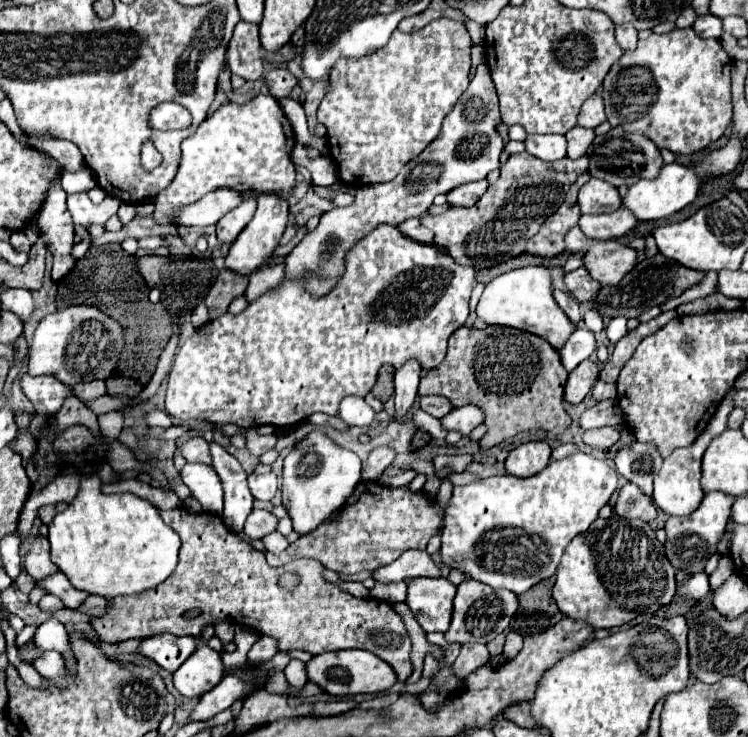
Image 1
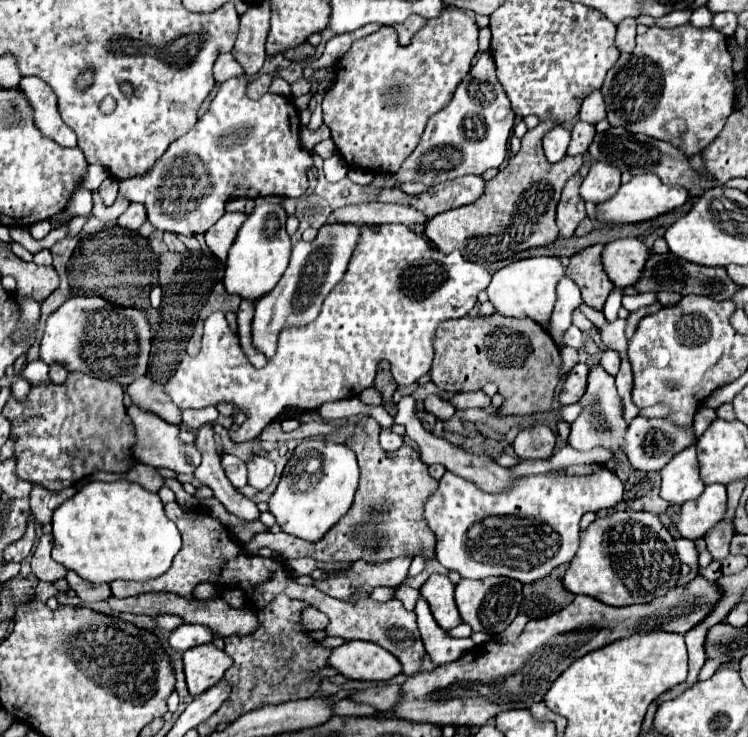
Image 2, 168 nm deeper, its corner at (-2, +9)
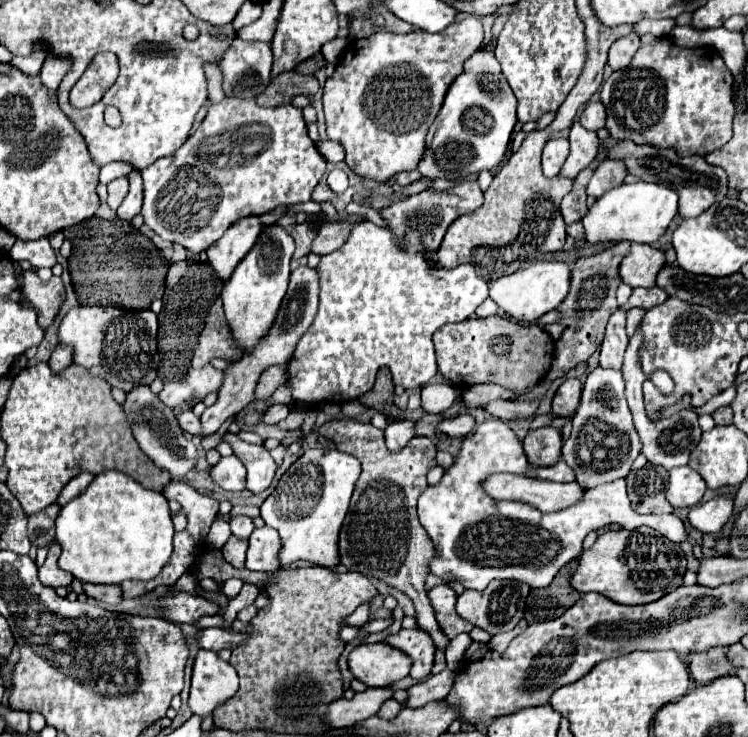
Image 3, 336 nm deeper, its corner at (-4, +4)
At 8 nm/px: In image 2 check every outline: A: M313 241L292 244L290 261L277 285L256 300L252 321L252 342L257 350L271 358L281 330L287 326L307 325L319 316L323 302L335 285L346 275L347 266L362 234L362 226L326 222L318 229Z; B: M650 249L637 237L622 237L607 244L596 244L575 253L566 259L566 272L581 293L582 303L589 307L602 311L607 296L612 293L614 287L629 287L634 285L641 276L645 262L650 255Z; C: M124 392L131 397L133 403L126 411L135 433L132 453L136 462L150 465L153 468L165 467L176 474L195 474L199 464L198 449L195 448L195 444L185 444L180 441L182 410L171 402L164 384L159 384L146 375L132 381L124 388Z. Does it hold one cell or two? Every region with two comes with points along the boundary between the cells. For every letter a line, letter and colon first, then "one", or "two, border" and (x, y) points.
A: one
B: two, border (604, 244), (601, 250), (602, 270), (614, 286)
C: two, border (133, 404), (143, 410), (153, 412), (170, 423), (180, 426)

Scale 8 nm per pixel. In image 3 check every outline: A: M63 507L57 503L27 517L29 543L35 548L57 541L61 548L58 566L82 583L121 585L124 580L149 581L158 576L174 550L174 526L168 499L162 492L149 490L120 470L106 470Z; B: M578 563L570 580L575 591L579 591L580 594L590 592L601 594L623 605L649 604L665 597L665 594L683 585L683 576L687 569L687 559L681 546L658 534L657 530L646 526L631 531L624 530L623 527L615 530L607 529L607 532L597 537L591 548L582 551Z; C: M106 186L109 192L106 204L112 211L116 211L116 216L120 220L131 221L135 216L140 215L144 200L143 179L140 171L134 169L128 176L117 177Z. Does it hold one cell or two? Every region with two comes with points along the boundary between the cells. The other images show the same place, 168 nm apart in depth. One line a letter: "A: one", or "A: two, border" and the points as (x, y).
A: two, border (61, 506), (55, 518), (56, 540)
B: one
C: two, border (128, 176), (129, 187), (116, 211)

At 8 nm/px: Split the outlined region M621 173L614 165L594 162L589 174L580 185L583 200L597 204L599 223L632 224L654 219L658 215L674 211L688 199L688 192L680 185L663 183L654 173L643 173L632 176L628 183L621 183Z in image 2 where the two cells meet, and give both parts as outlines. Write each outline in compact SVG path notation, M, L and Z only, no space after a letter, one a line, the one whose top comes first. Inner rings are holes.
M601 161L592 163L580 185L581 198L593 204L609 201L621 187L621 173L614 165Z
M643 173L632 176L628 183L617 190L609 201L597 204L599 223L632 224L654 219L658 215L674 211L688 199L688 192L680 185L663 183L654 173Z

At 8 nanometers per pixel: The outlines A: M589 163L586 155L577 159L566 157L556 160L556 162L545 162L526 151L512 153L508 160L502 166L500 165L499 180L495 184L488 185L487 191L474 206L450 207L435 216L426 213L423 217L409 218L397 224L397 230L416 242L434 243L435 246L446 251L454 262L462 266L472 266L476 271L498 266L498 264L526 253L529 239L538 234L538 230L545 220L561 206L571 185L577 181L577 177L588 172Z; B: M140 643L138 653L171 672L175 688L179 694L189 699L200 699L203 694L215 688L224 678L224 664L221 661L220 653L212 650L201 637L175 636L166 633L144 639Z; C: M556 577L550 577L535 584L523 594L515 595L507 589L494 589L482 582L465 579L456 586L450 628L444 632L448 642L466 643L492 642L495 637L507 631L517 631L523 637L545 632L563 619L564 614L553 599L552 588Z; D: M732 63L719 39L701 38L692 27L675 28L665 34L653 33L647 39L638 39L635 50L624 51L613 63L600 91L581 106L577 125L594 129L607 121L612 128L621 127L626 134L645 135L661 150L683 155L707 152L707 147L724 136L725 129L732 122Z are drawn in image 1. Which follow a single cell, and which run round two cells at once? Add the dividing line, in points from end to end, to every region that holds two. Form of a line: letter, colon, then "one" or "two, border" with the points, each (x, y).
A: two, border (420, 217), (419, 221), (433, 234), (433, 242)
B: two, border (202, 641), (186, 658), (172, 673)
C: two, border (518, 595), (517, 608), (509, 622), (509, 629)
D: two, border (599, 92), (603, 100), (606, 120)

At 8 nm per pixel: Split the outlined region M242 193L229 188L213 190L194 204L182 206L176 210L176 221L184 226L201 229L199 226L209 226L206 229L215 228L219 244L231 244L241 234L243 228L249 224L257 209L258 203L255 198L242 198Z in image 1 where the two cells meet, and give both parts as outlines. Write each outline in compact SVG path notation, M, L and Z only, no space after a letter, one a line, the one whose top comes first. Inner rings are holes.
M219 188L213 190L194 204L182 206L176 210L176 221L184 226L201 229L199 226L209 226L211 229L217 225L217 222L233 207L238 206L244 198L242 193L229 188Z
M245 198L217 222L214 228L216 229L216 237L220 245L231 244L236 240L243 228L253 218L257 206L258 203L255 198Z

